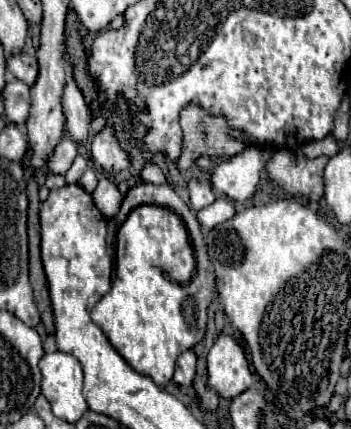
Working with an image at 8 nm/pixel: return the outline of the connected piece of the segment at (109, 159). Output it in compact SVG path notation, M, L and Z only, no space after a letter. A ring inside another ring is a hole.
M104 127L98 135L92 139L92 159L106 171L120 171L126 169L130 163L130 157L126 151L120 149L118 139L112 135L110 127Z

